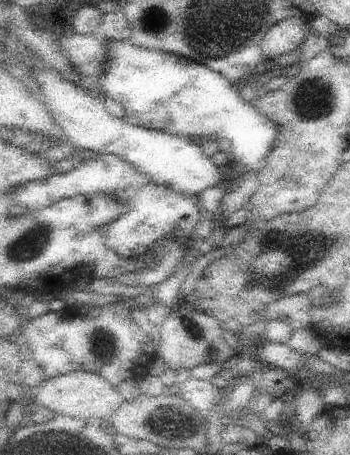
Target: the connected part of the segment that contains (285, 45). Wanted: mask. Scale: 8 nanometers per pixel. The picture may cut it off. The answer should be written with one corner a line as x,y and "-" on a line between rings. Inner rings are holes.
305,16
286,18
270,26
264,34
262,52
270,60
275,56
290,54
298,50
312,32
311,19

